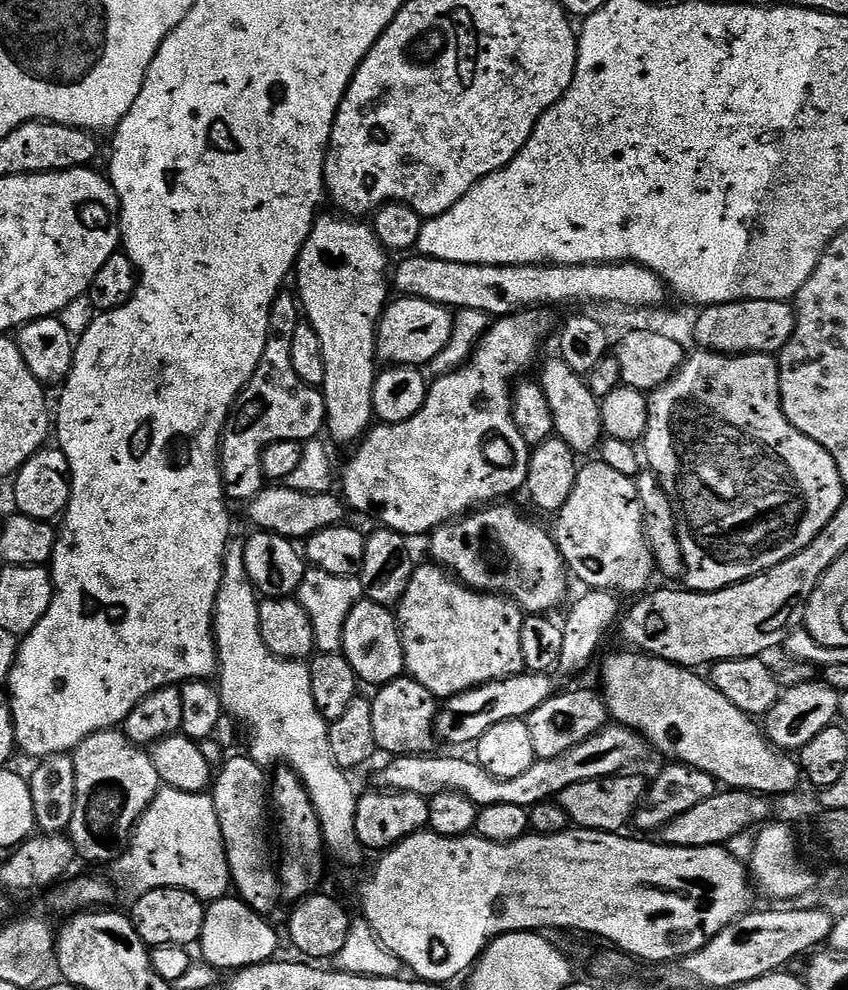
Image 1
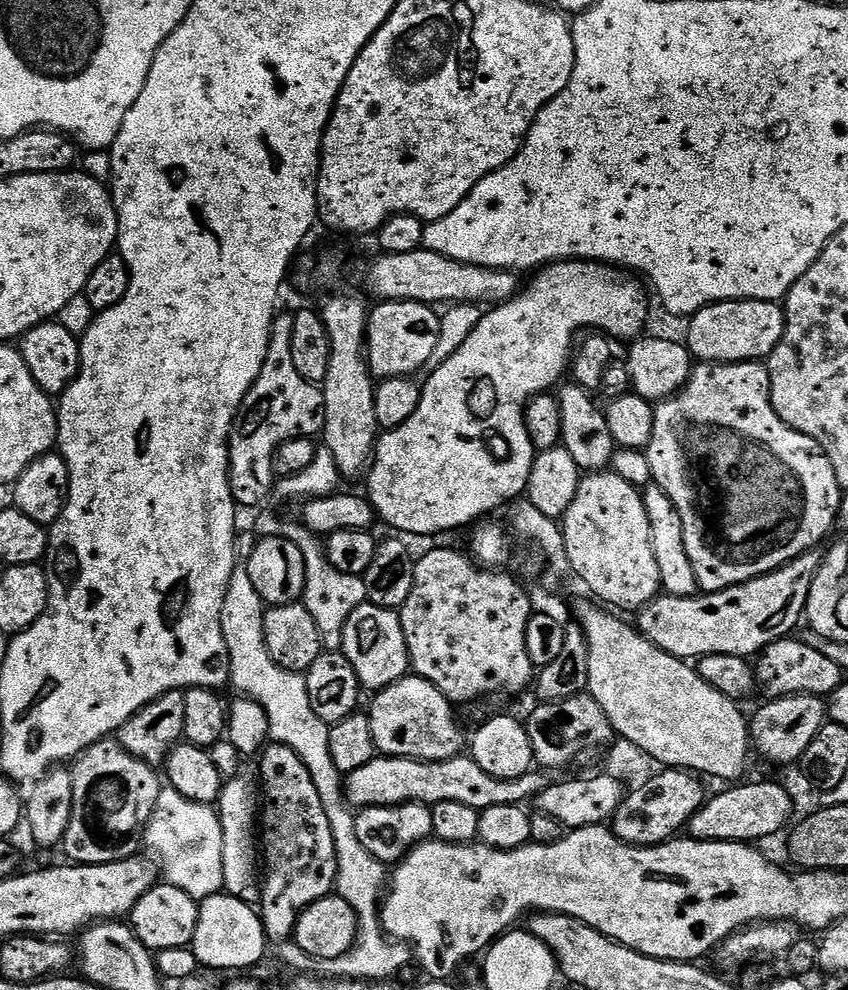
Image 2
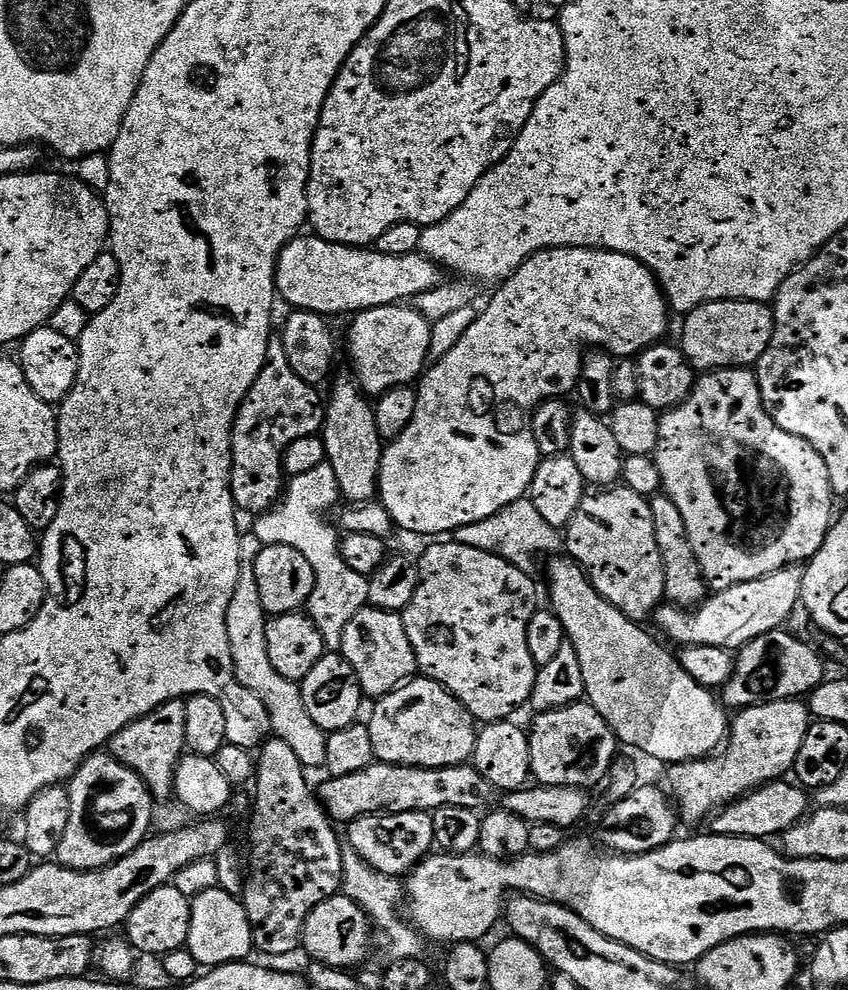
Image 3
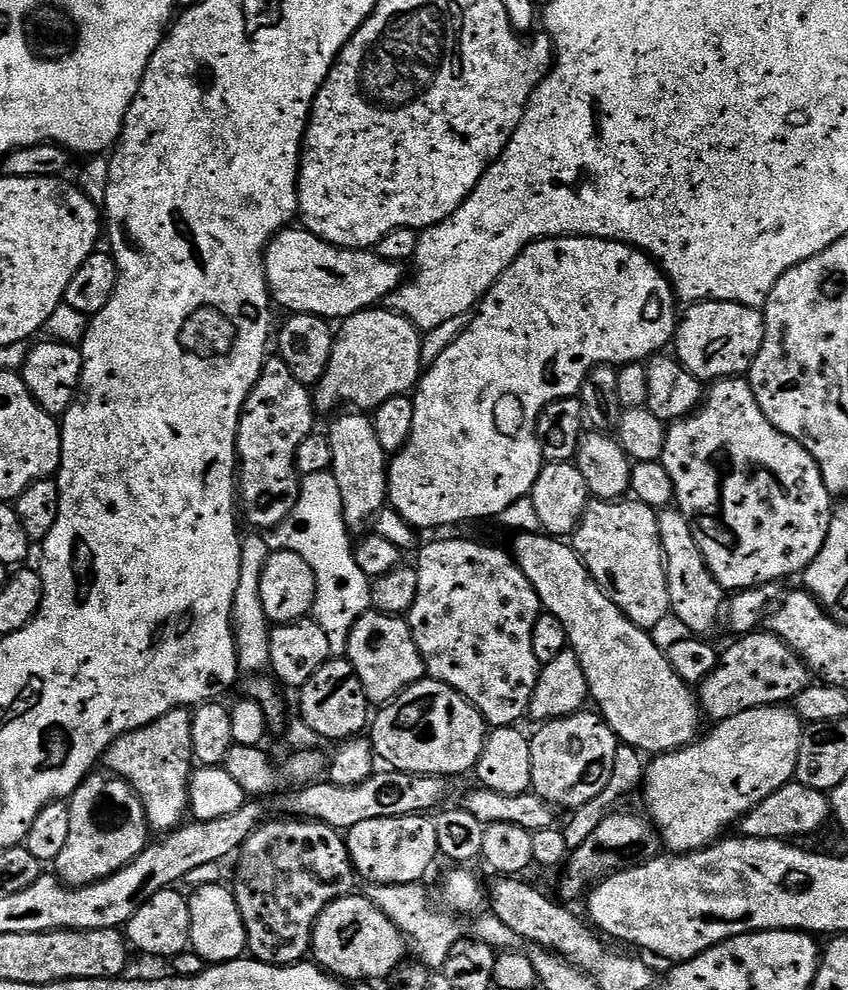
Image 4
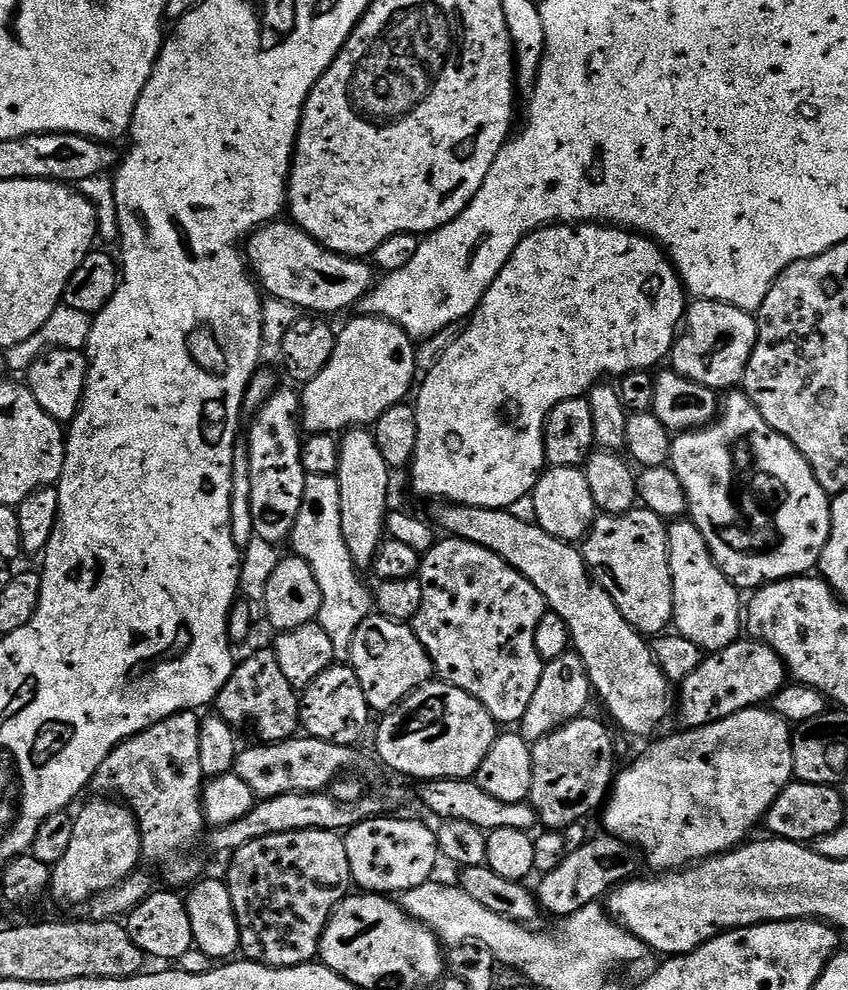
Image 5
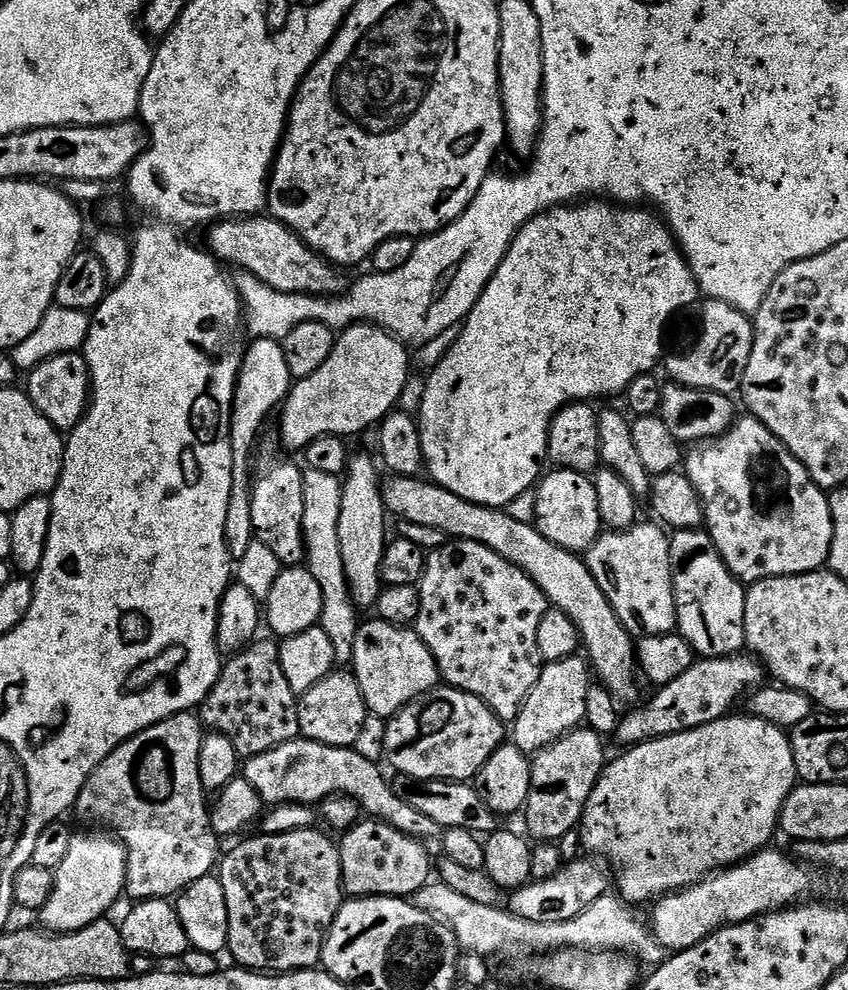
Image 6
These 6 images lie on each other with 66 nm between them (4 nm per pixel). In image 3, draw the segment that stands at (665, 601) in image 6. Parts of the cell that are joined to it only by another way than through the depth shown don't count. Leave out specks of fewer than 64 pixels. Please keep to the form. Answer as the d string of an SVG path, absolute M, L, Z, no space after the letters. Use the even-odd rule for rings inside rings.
M613 486L589 491L566 529L566 552L583 568L589 582L622 614L644 622L665 603L664 567L654 538L652 505L634 490Z

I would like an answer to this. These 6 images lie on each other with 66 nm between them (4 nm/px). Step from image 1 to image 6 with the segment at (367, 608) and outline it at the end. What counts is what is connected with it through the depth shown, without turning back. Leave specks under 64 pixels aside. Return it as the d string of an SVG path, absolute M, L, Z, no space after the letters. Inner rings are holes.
M372 618L372 621L361 623L356 632L354 642L354 654L350 661L351 671L356 677L358 686L362 690L362 698L366 702L369 713L373 716L391 718L396 716L410 702L418 697L431 692L433 688L441 683L440 668L436 660L430 654L430 650L422 642L422 638L411 627L400 628L379 618Z

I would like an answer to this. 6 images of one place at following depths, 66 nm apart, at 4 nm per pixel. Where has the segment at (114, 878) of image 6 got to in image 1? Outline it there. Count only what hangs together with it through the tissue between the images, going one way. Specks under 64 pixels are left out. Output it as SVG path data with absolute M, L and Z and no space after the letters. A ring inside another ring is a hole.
M107 728L85 738L71 753L76 767L76 797L74 798L74 818L70 822L67 835L76 847L76 855L82 861L93 860L96 864L111 865L129 848L132 836L144 812L154 802L156 792L162 787L158 770L154 770L151 755L141 745L133 742L123 730Z

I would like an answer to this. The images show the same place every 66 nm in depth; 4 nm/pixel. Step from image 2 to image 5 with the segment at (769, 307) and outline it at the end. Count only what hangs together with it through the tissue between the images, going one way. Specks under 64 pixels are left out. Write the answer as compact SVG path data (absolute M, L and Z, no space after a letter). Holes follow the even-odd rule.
M693 299L686 308L686 327L672 345L671 371L713 390L732 390L743 385L746 366L756 345L756 321L753 313L729 304Z

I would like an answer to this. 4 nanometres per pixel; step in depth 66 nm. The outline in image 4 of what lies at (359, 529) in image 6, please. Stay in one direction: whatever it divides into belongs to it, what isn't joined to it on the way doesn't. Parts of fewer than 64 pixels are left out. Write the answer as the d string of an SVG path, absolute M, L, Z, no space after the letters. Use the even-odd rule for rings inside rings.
M348 410L337 415L332 429L326 432L330 442L330 450L334 450L331 471L338 478L338 491L342 494L342 510L344 520L349 529L369 527L388 504L388 465L389 453L382 450L378 443L378 434L374 434L372 416L361 414L356 410Z

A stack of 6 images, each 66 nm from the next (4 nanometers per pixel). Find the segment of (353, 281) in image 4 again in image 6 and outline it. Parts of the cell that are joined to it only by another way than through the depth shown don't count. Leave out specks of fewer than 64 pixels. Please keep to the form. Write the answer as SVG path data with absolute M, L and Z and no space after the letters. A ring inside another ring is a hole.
M271 215L221 220L211 225L208 234L207 247L217 260L225 265L233 264L240 272L249 272L275 292L288 296L335 298L350 287L350 280L340 273L343 271L337 265L319 256L297 232L291 232Z

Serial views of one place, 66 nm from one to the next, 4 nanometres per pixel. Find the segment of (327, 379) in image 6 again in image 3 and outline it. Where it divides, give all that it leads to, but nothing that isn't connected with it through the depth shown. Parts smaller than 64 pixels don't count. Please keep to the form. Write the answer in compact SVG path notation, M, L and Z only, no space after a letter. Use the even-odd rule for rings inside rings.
M391 304L371 308L359 313L353 320L356 321L348 332L351 375L369 397L379 398L395 388L415 385L423 377L427 351L430 350L432 324L415 307Z

